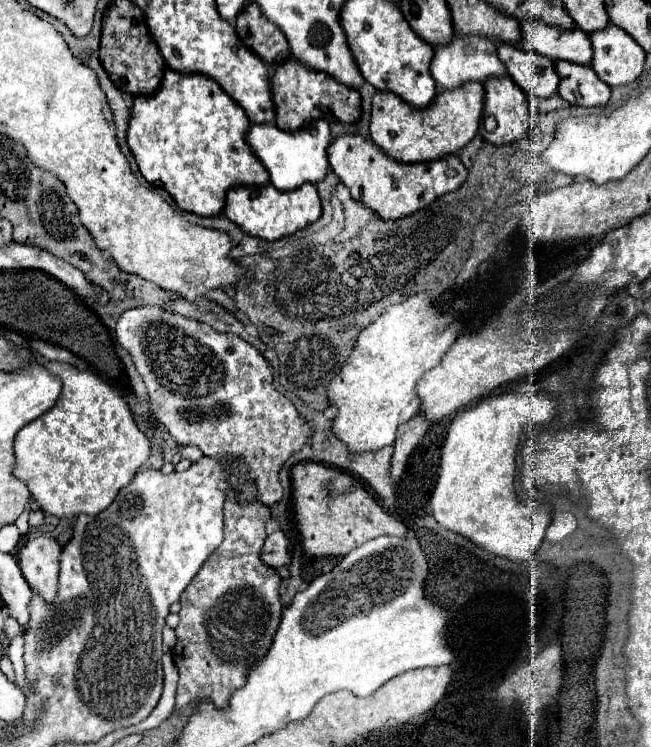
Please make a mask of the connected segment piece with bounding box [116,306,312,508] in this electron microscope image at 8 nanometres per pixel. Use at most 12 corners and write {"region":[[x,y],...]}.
{"region":[[126,310],[132,354],[174,442],[242,456],[258,500],[312,426],[238,336]]}

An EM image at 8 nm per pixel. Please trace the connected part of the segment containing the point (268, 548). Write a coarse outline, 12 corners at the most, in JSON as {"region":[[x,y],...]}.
{"region":[[282,530],[266,538],[260,560],[272,568],[290,564],[290,542]]}

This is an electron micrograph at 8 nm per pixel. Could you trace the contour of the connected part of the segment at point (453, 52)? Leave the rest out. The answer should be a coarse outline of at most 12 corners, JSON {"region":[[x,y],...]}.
{"region":[[454,34],[434,46],[440,88],[504,76],[490,38]]}

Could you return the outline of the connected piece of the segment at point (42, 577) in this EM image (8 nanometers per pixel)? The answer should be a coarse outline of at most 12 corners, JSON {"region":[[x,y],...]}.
{"region":[[36,538],[20,550],[28,586],[48,604],[58,592],[60,544]]}

